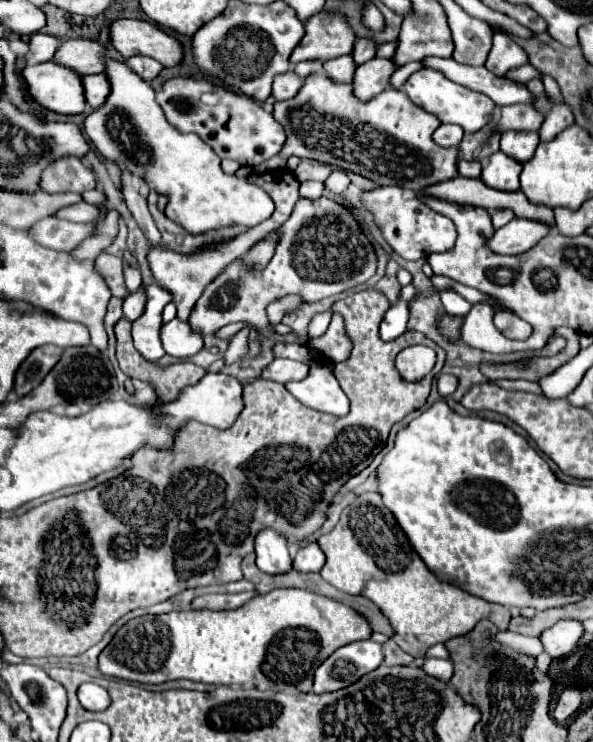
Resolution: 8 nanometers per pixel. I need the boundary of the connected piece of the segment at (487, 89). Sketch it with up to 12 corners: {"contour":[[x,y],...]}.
{"contour":[[422,58],[422,66],[490,96],[500,108],[530,102],[524,84],[454,58]]}

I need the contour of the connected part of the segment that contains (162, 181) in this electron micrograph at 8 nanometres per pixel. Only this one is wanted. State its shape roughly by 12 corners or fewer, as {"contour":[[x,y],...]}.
{"contour":[[106,58],[86,116],[106,160],[168,198],[198,236],[252,228],[274,202],[166,122],[154,90]]}

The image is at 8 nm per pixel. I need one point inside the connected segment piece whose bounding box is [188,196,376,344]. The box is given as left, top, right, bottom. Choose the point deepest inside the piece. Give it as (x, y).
(322, 251)

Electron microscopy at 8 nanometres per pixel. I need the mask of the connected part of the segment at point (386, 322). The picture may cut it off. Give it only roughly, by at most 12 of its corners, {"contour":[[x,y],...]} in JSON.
{"contour":[[410,286],[398,300],[380,322],[380,338],[396,340],[406,332]]}

